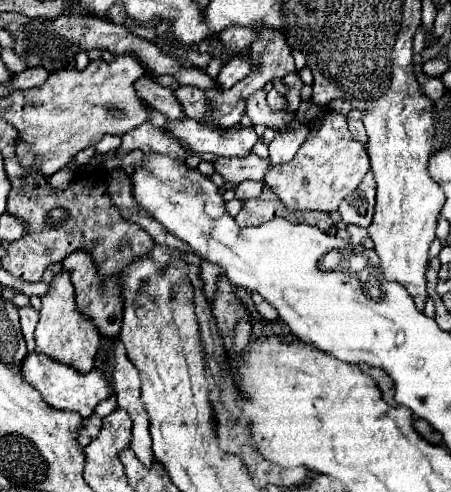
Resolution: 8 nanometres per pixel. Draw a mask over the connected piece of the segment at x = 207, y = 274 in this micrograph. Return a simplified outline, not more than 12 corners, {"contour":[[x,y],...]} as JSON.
{"contour":[[202,260],[202,280],[206,298],[212,300],[216,292],[216,278],[220,268]]}

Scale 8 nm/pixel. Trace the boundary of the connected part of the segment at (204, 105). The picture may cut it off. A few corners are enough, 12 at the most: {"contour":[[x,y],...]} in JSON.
{"contour":[[180,86],[176,96],[188,118],[210,110],[204,92]]}

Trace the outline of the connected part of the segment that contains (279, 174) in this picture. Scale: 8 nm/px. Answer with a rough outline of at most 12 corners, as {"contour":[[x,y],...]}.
{"contour":[[328,114],[264,182],[286,208],[334,212],[370,170]]}

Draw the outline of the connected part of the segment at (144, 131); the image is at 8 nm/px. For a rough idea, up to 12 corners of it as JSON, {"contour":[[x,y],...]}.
{"contour":[[150,122],[126,132],[118,154],[136,148],[186,160],[178,140]]}

